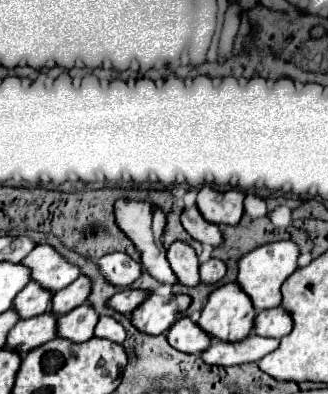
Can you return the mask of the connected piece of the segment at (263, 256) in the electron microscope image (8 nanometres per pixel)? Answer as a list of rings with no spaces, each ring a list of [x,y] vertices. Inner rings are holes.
[[[282,240],[282,242],[264,244],[264,246],[248,252],[248,254],[244,254],[240,258],[240,262],[238,262],[240,272],[238,272],[238,280],[236,282],[252,298],[252,304],[254,304],[256,312],[280,306],[280,302],[282,302],[280,286],[298,268],[298,256],[300,256],[298,244],[292,242],[292,240]]]

